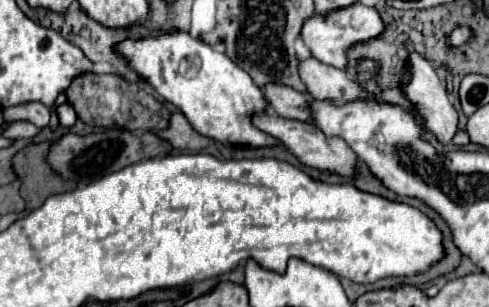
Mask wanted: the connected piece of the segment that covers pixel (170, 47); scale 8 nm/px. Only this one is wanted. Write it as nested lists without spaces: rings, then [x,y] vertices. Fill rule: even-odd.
[[[183,31],[163,33],[161,37],[141,41],[123,41],[119,51],[127,57],[137,75],[145,79],[161,95],[161,99],[181,109],[191,127],[203,137],[215,139],[223,145],[247,145],[253,149],[283,147],[281,141],[267,137],[267,133],[253,125],[253,115],[267,111],[269,101],[253,83],[249,73],[239,69],[225,53],[215,51],[207,43],[193,39]]]

